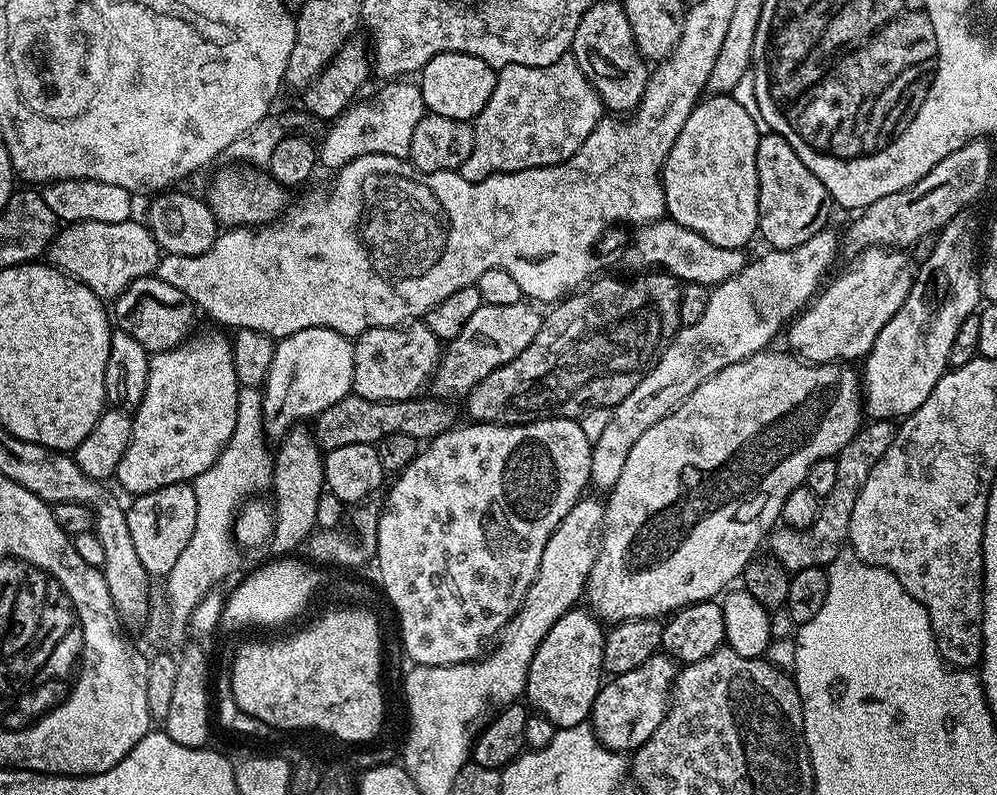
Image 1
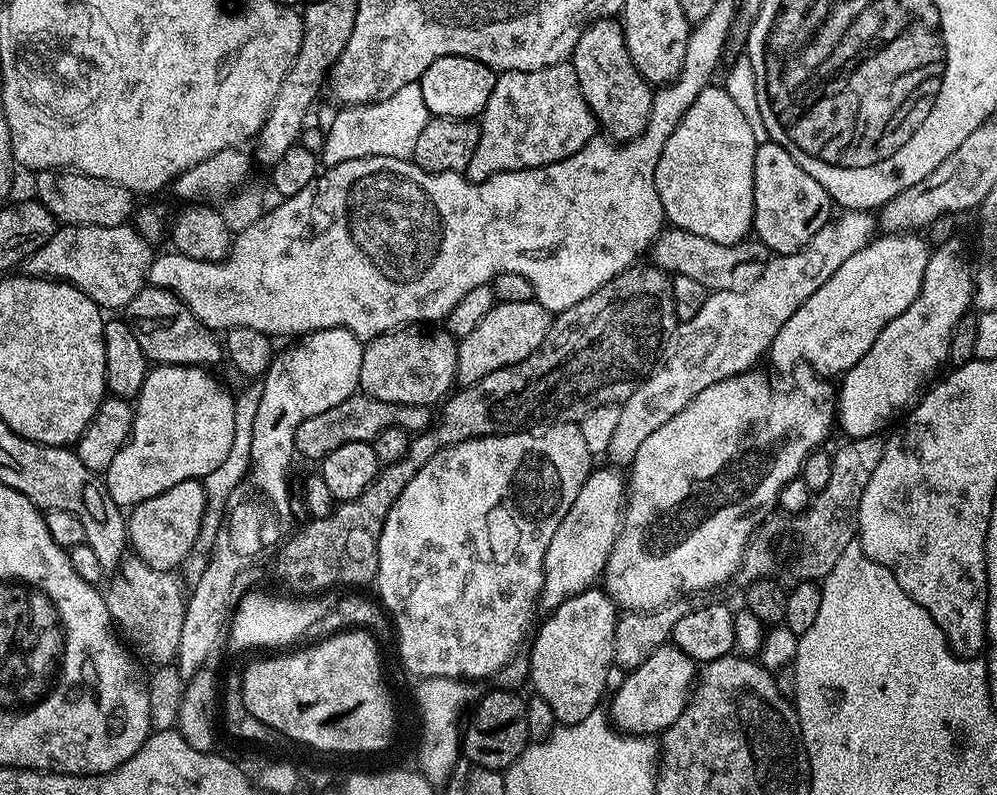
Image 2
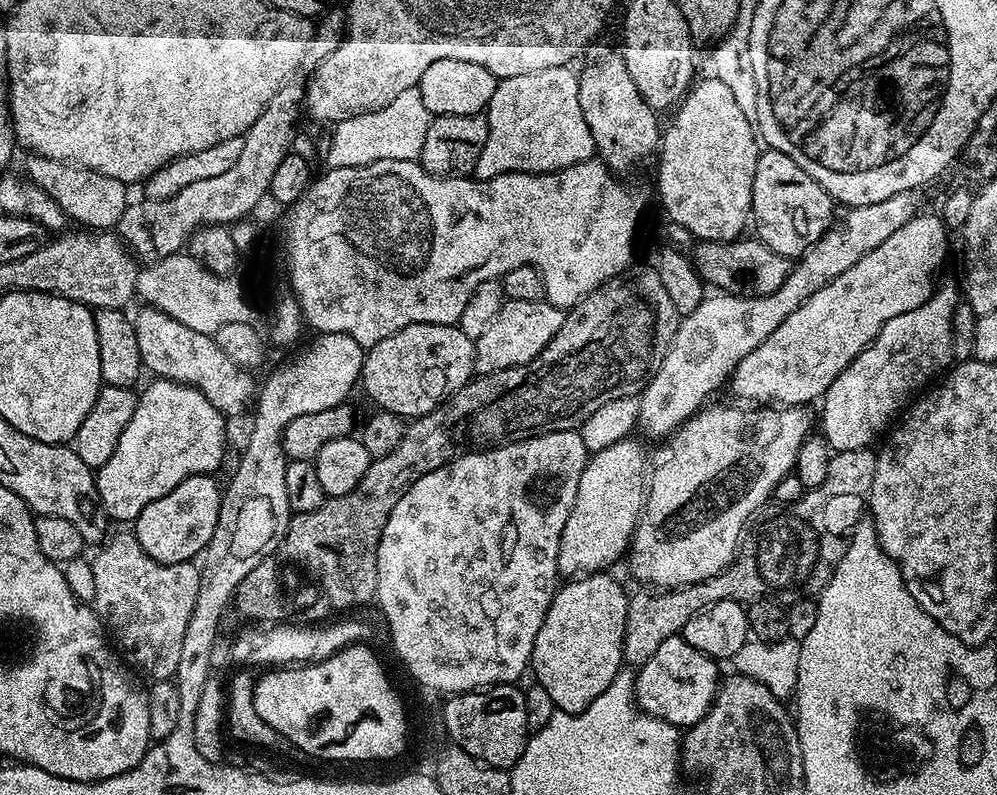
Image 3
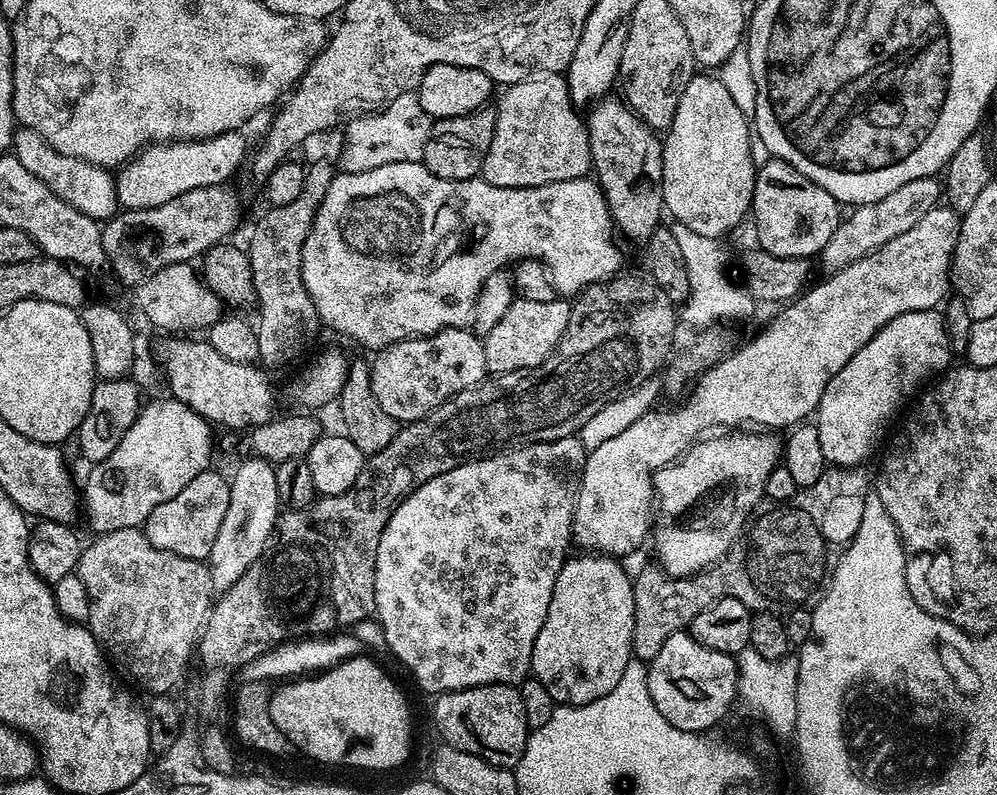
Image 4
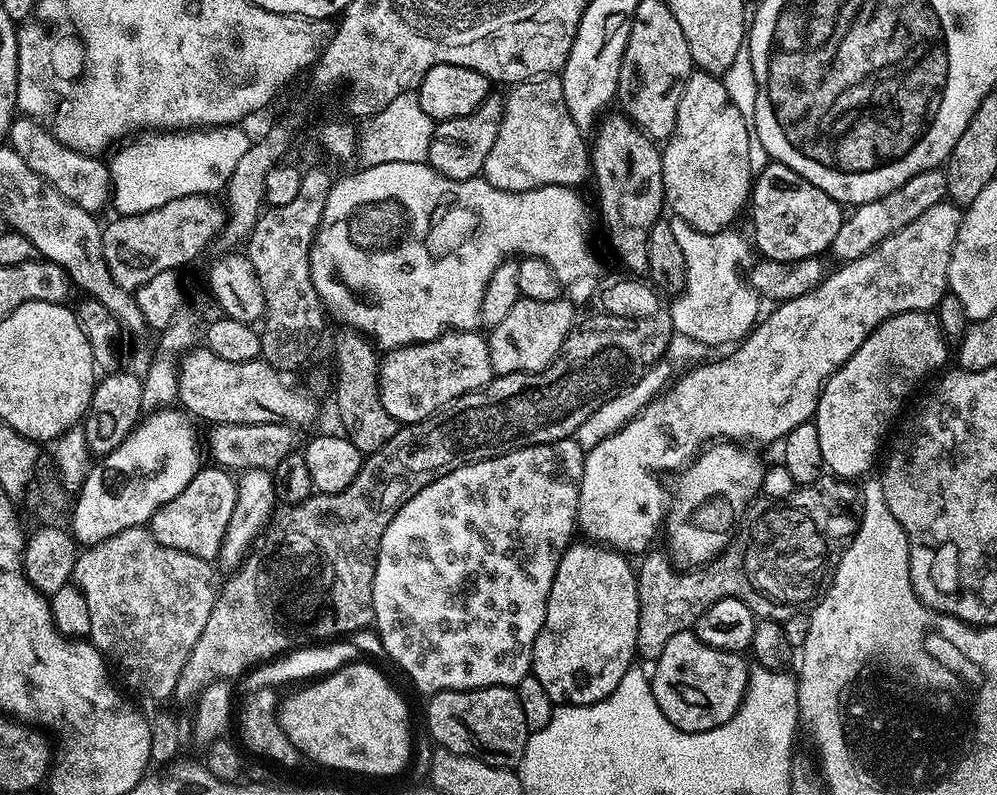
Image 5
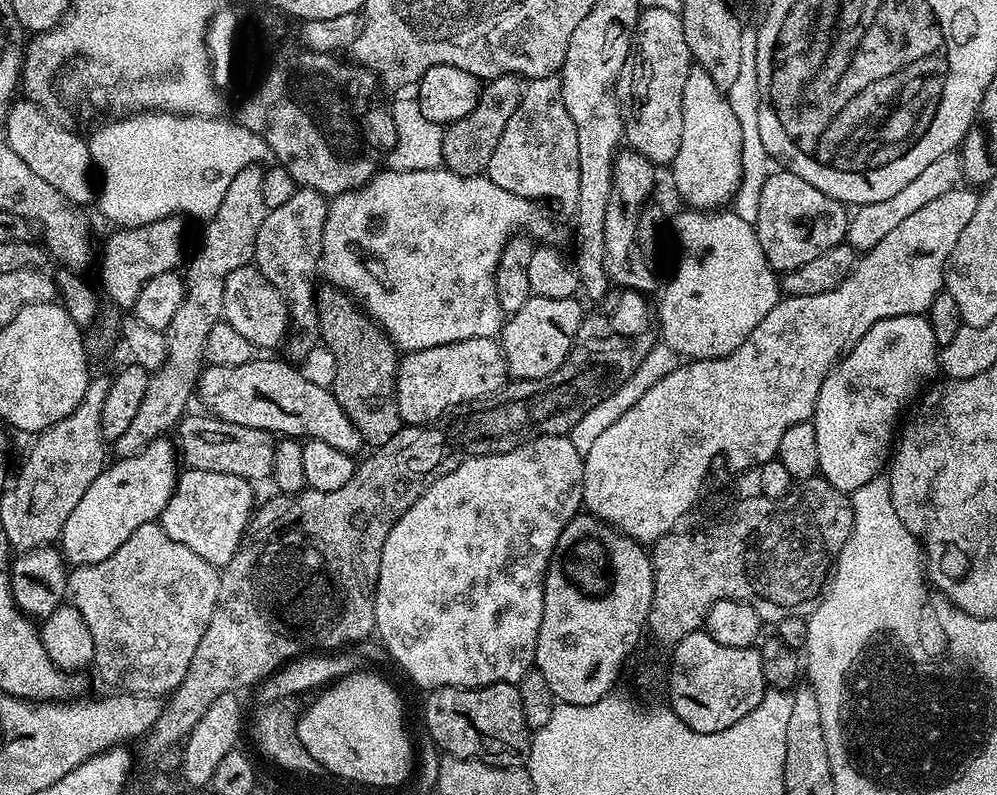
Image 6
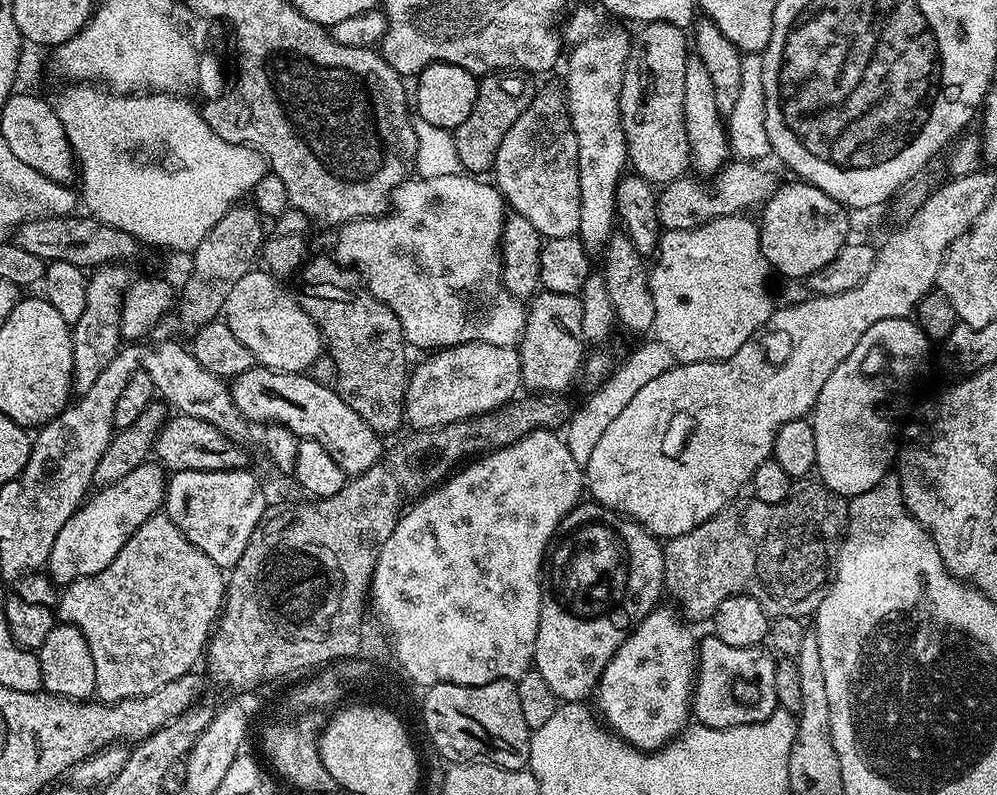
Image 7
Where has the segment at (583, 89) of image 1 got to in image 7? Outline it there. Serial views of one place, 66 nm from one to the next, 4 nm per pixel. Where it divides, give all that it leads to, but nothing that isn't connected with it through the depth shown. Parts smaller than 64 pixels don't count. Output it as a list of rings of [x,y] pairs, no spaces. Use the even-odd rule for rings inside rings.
[[[548,84],[533,95],[530,106],[518,114],[518,122],[506,130],[502,146],[498,146],[494,165],[495,187],[500,189],[507,207],[515,215],[526,218],[541,236],[553,240],[576,236],[578,233],[578,210],[580,209],[580,187],[578,186],[578,138],[574,134],[572,120],[568,117],[566,92],[563,87]]]

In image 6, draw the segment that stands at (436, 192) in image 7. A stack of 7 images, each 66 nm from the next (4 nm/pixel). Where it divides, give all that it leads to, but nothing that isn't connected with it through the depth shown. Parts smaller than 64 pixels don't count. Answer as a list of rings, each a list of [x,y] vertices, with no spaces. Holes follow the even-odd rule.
[[[439,166],[434,169],[410,170],[409,172],[380,170],[364,185],[363,188],[355,188],[353,192],[343,192],[328,204],[328,216],[325,219],[325,230],[322,234],[321,256],[319,263],[319,275],[325,276],[331,287],[347,292],[353,300],[357,301],[361,308],[380,325],[380,329],[392,339],[393,344],[401,353],[407,354],[426,350],[430,346],[442,346],[453,344],[466,338],[482,338],[486,334],[484,328],[484,312],[492,320],[499,321],[502,313],[496,307],[496,287],[494,276],[498,266],[498,258],[502,258],[502,250],[506,242],[512,236],[527,234],[533,238],[548,242],[552,236],[552,220],[543,212],[541,205],[535,200],[526,200],[518,194],[510,194],[510,190],[502,190],[487,175],[459,176]]]

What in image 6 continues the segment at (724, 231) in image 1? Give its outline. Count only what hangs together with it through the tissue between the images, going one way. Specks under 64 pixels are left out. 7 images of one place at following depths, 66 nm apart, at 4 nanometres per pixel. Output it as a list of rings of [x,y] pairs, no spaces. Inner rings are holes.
[[[693,67],[682,90],[682,146],[670,165],[676,192],[693,210],[720,210],[740,188],[742,174],[742,130],[730,110],[726,93],[714,86],[710,74]]]

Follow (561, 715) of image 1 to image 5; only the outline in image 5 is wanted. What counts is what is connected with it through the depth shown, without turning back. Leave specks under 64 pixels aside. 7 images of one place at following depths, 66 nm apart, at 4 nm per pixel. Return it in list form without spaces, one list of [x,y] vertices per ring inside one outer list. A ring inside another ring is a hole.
[[[573,542],[569,544],[566,551],[560,556],[560,561],[556,567],[554,574],[554,582],[550,586],[550,598],[546,602],[546,618],[542,630],[538,630],[538,638],[534,642],[534,650],[532,651],[532,671],[531,675],[538,678],[542,682],[543,689],[552,699],[552,703],[556,706],[566,704],[593,704],[602,698],[606,698],[614,690],[614,686],[618,686],[618,682],[622,682],[622,674],[626,674],[626,670],[633,667],[634,661],[637,659],[636,639],[638,638],[638,618],[640,617],[640,594],[637,569],[631,564],[629,557],[625,553],[618,552],[614,548],[609,548],[599,542],[584,542],[579,544]]]

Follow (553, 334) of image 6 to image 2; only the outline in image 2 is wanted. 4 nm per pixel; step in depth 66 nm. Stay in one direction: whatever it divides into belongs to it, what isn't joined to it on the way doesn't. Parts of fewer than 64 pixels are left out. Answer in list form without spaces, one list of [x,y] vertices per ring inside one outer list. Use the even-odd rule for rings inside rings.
[[[535,299],[526,302],[499,302],[470,330],[470,334],[459,337],[456,349],[458,350],[458,366],[456,379],[461,385],[476,384],[486,374],[494,374],[494,370],[505,368],[511,364],[522,362],[530,358],[542,346],[546,338],[553,317]]]

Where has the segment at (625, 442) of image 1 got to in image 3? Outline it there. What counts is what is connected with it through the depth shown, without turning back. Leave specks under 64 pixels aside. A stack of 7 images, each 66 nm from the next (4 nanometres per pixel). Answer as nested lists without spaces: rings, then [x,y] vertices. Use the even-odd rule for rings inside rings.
[[[915,188],[902,190],[898,194],[886,198],[883,202],[870,202],[870,206],[858,206],[845,211],[845,216],[835,221],[831,228],[826,229],[822,238],[807,248],[803,256],[793,263],[792,270],[782,286],[765,296],[739,294],[712,294],[694,310],[694,314],[683,317],[676,325],[676,333],[668,353],[662,358],[662,366],[644,391],[639,393],[640,419],[639,431],[648,436],[667,438],[680,425],[685,424],[691,416],[709,403],[710,398],[720,387],[727,385],[738,362],[750,354],[750,350],[758,350],[810,294],[822,290],[838,274],[846,274],[858,258],[870,254],[874,246],[882,246],[890,234],[902,230],[906,222],[918,215],[916,203],[921,193]]]

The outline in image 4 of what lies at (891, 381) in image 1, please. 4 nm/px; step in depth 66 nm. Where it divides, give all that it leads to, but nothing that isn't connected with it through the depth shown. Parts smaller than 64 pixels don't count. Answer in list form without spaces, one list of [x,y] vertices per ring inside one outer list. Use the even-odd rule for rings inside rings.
[[[931,308],[921,312],[907,312],[894,318],[826,386],[820,399],[820,407],[814,413],[814,423],[818,430],[818,438],[822,438],[822,454],[825,461],[832,466],[855,467],[863,465],[863,460],[876,448],[880,435],[888,428],[892,415],[908,400],[908,395],[919,386],[923,380],[931,381],[932,375],[943,373],[953,363],[952,344],[948,341],[948,331],[944,325],[943,311]]]

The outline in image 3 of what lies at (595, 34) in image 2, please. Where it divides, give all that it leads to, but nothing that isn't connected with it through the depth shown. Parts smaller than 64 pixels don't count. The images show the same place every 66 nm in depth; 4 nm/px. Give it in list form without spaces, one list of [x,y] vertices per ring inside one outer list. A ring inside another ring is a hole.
[[[619,51],[604,52],[593,64],[586,65],[579,77],[578,102],[582,102],[582,118],[586,118],[590,134],[594,134],[596,156],[616,174],[624,174],[620,172],[642,163],[647,156],[655,157],[662,139],[662,124],[656,121],[657,109],[651,108],[642,98],[642,94],[638,94],[638,86],[634,86],[634,78],[630,78],[630,70],[626,70],[623,55]]]

